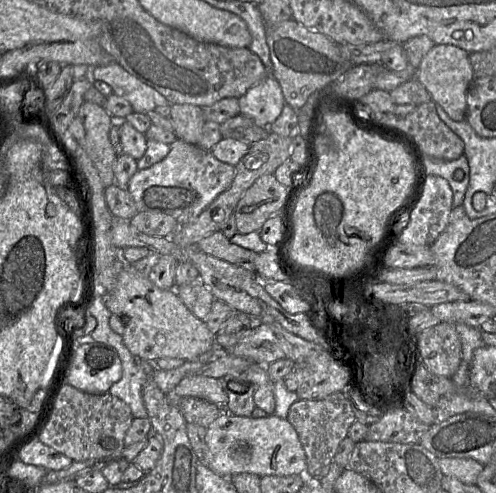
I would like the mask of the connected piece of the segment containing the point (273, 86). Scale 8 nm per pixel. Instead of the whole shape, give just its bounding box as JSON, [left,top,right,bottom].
[239,75,286,128]

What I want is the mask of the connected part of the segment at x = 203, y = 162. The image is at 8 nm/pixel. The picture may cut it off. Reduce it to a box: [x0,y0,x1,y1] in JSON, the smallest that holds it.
[127,139,235,226]

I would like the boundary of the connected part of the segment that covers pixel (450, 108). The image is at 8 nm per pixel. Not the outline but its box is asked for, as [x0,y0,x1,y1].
[416,45,475,121]

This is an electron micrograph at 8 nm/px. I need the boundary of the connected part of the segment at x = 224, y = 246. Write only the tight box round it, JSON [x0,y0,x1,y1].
[196,231,258,271]

